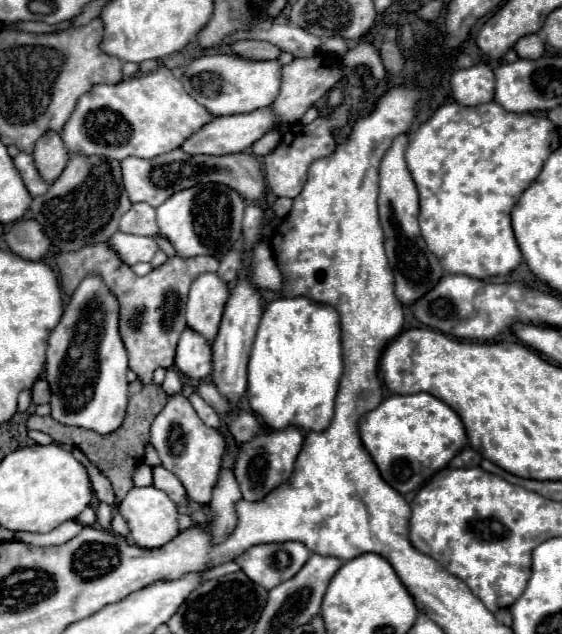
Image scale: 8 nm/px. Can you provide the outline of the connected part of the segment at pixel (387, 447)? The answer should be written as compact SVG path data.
M420 394L388 396L378 408L360 418L360 438L374 458L382 478L400 494L418 490L424 480L442 470L466 444L466 430L458 414L442 400Z

